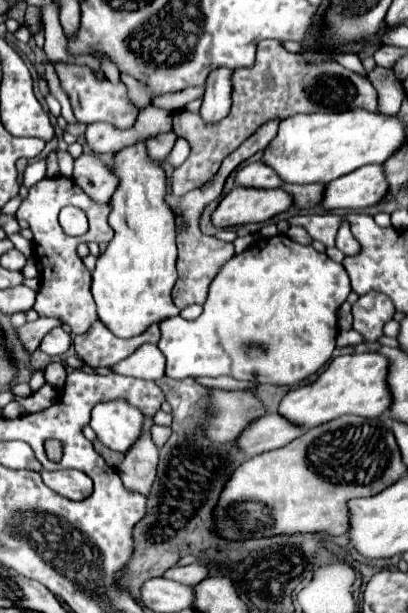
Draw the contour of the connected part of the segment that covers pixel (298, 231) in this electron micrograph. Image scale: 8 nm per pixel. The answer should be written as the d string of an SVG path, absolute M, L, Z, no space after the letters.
M290 226L288 230L288 238L296 240L298 244L312 244L312 238L308 236L308 232L302 226Z

